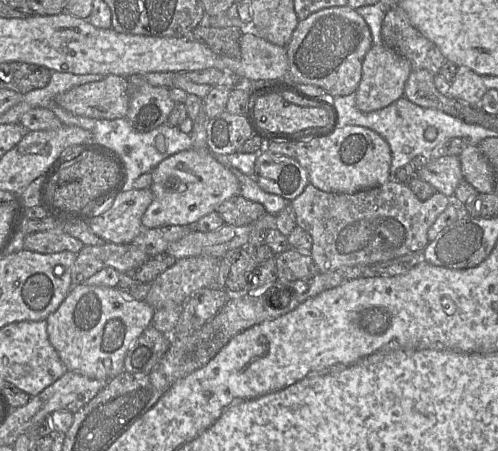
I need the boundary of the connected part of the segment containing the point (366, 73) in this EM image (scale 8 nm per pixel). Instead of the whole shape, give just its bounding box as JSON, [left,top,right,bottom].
[356,43,412,112]

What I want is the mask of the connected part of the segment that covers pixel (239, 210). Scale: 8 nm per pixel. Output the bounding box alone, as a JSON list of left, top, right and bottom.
[216,195,266,227]

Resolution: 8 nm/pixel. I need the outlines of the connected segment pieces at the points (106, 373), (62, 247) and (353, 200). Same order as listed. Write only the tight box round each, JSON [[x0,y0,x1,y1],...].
[[47,283,154,382],[24,232,85,254],[290,178,450,273]]

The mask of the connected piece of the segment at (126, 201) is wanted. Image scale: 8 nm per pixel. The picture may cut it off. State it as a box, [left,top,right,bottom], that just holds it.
[88,189,153,244]

